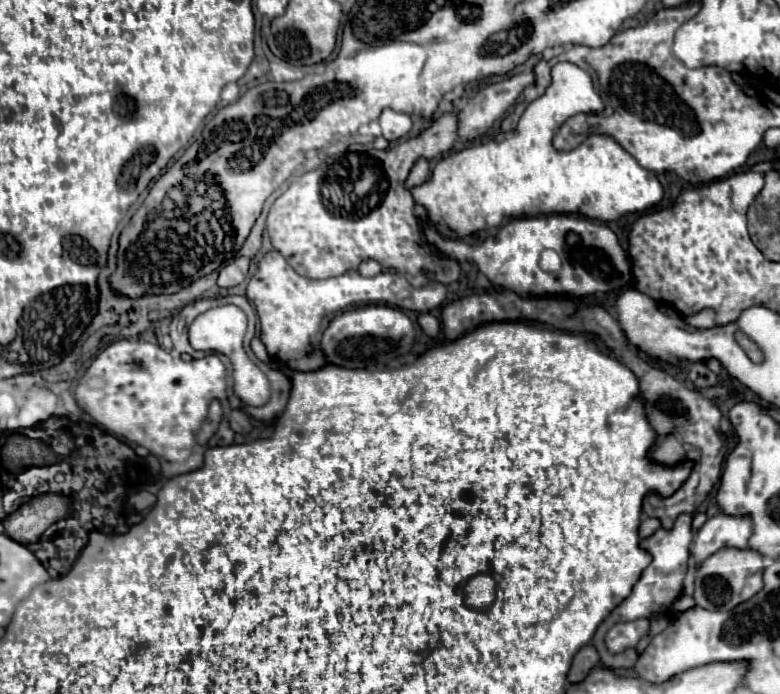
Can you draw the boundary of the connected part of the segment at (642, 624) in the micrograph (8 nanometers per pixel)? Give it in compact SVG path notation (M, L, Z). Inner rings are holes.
M638 618L632 622L618 622L606 634L606 648L610 654L620 654L626 648L636 648L640 638L650 632L652 618Z

